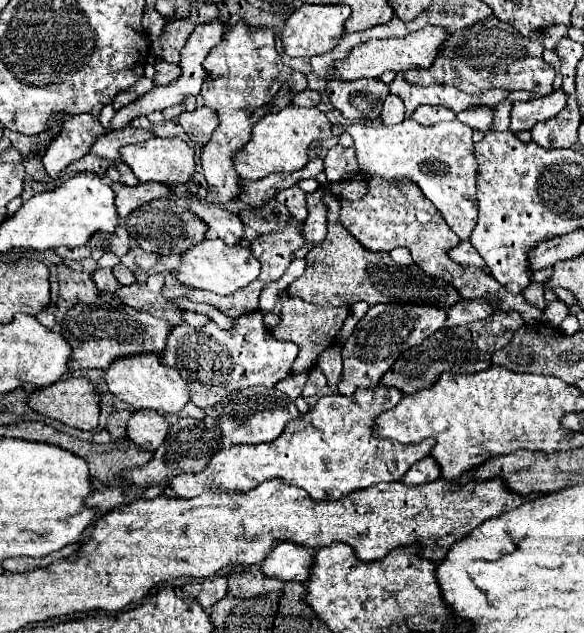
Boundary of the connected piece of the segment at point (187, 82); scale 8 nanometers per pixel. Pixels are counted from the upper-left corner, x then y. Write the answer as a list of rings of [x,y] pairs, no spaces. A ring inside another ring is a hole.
[[[213,19],[213,21],[209,21],[209,23],[197,25],[195,31],[189,35],[189,39],[187,39],[183,51],[181,51],[181,61],[179,61],[181,75],[179,75],[175,81],[167,83],[167,85],[155,85],[151,91],[147,91],[145,95],[141,95],[141,97],[135,99],[133,103],[129,103],[129,105],[125,105],[123,109],[115,111],[115,115],[113,115],[113,119],[111,119],[111,125],[109,125],[109,131],[111,131],[111,129],[123,129],[123,127],[127,127],[129,121],[135,119],[135,117],[147,115],[147,113],[151,113],[151,111],[163,111],[165,107],[171,107],[171,105],[175,105],[175,103],[183,103],[189,95],[199,95],[201,85],[209,79],[209,73],[203,69],[203,61],[205,61],[205,57],[209,55],[209,51],[221,41],[223,31],[225,31],[225,21],[221,23],[219,19]]]

